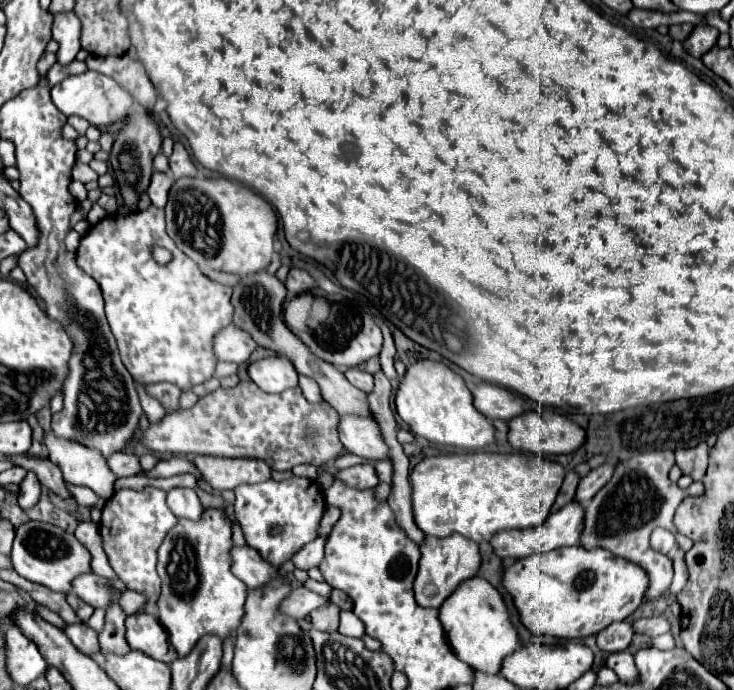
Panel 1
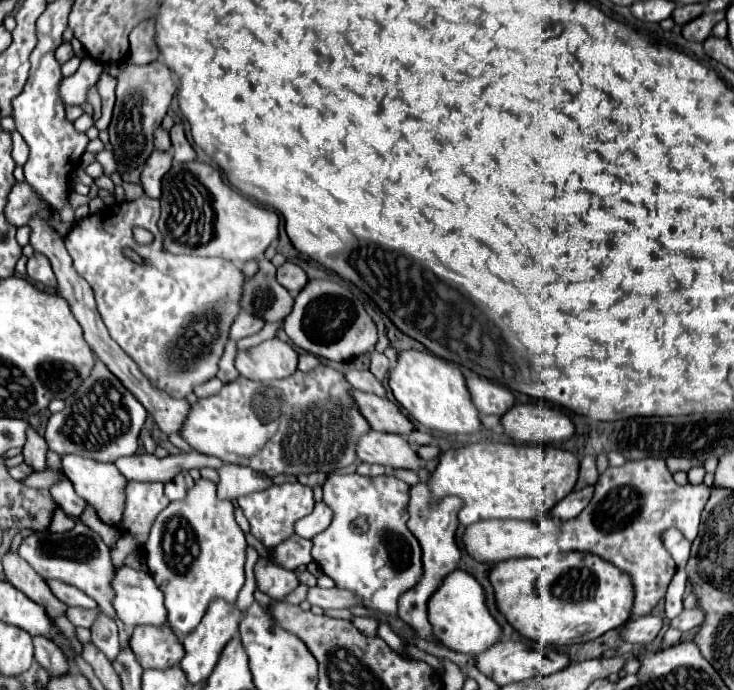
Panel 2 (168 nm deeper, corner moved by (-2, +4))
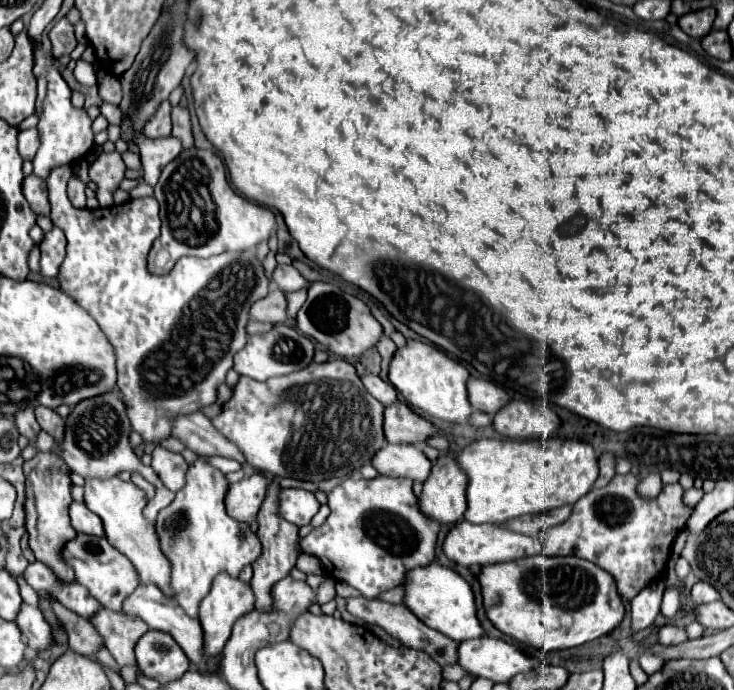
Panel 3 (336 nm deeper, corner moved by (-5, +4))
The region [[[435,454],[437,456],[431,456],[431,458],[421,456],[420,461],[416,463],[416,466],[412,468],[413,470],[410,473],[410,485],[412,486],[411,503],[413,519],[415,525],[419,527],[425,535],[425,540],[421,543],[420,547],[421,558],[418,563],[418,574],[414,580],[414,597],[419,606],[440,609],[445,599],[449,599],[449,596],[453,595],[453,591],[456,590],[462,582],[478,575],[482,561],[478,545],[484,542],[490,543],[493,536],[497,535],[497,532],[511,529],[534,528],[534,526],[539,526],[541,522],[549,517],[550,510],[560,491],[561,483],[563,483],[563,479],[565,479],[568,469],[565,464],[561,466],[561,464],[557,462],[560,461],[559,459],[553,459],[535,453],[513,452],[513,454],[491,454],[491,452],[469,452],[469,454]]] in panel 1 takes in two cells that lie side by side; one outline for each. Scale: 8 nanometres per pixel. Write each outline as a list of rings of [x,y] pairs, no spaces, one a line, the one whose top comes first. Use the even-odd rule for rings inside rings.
[[[469,452],[469,454],[435,454],[437,456],[431,456],[431,458],[424,458],[424,456],[421,456],[420,461],[416,463],[416,466],[412,468],[413,470],[410,473],[410,485],[412,486],[411,503],[415,525],[422,530],[425,537],[433,536],[434,538],[446,538],[446,536],[452,536],[455,533],[459,533],[461,536],[465,536],[468,540],[473,540],[473,542],[478,545],[484,542],[490,543],[493,536],[497,535],[497,532],[539,526],[541,522],[549,517],[550,510],[555,502],[558,492],[560,491],[561,483],[563,483],[563,479],[565,479],[568,470],[565,464],[561,466],[561,464],[557,462],[560,461],[559,459],[553,459],[535,453],[513,452],[513,454],[491,454],[491,452]]]
[[[459,533],[446,538],[426,536],[420,552],[418,574],[414,580],[414,597],[417,604],[424,608],[440,609],[445,599],[449,599],[462,582],[478,575],[482,561],[478,544]]]

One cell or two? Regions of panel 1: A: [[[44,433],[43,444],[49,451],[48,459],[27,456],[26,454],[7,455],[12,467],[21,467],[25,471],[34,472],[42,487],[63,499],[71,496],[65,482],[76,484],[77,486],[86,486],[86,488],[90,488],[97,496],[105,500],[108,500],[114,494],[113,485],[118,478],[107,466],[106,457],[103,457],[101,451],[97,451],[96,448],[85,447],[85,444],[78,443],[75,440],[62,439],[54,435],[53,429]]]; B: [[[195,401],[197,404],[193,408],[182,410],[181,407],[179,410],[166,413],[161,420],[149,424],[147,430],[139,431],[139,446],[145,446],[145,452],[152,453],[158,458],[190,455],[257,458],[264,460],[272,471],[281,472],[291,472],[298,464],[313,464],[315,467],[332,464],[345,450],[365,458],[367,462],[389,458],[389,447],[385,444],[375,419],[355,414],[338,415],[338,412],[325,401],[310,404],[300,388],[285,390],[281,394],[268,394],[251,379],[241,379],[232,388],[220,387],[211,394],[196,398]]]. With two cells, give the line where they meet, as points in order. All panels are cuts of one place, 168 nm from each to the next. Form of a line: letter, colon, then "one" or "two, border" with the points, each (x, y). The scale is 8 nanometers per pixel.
A: two, border (48, 459), (60, 469), (65, 481)
B: two, border (338, 415), (337, 433), (345, 449)

